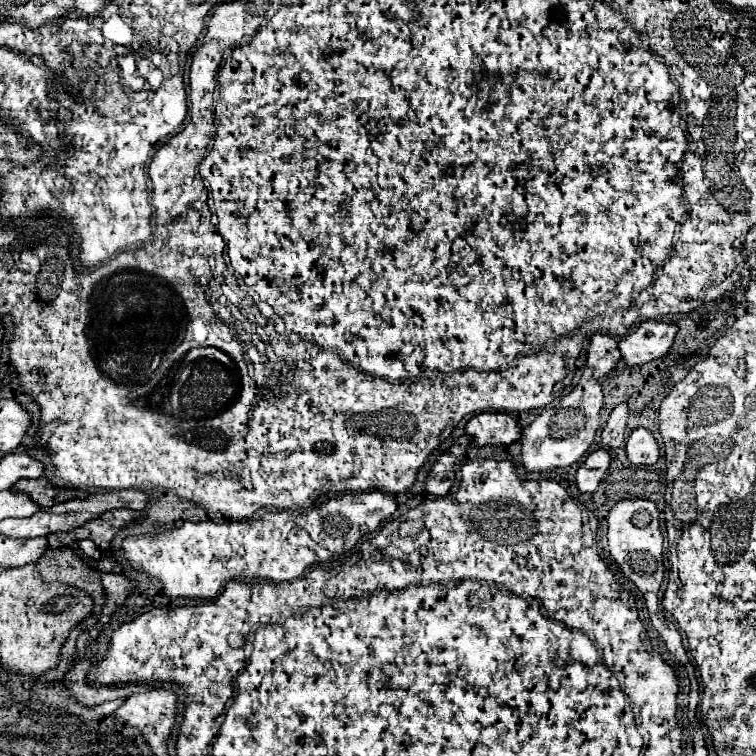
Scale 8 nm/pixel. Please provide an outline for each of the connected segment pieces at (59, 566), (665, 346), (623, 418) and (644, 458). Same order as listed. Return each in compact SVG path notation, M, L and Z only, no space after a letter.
M69 548L63 550L47 550L37 562L35 562L39 576L45 582L65 582L71 586L79 586L79 584L87 584L85 590L93 600L93 608L97 608L91 616L87 616L81 622L81 628L91 628L97 622L97 616L103 608L105 602L105 594L103 588L99 584L99 576L101 572L87 568L79 556L75 556Z
M645 320L635 332L619 342L621 358L627 366L639 366L657 360L669 352L675 334L677 326L673 322Z
M617 404L609 414L605 428L601 430L603 448L613 450L625 442L625 424L627 424L627 404Z
M635 428L625 442L625 450L631 464L649 466L659 458L659 446L655 444L655 438L647 428Z

